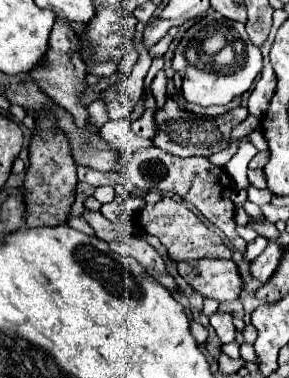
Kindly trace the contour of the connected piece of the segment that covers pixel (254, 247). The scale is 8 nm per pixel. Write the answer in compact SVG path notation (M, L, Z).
M258 236L256 240L248 242L248 250L246 250L246 254L244 254L244 260L246 260L246 262L252 262L258 254L262 254L262 250L266 248L266 244L268 244L268 240L266 240L264 236Z

